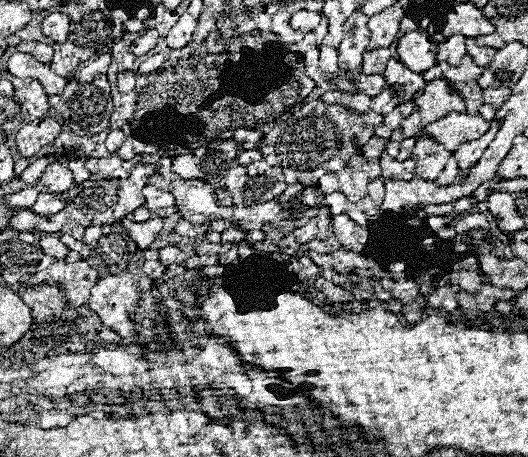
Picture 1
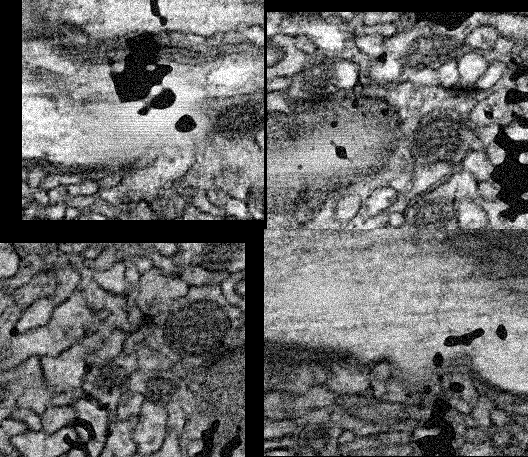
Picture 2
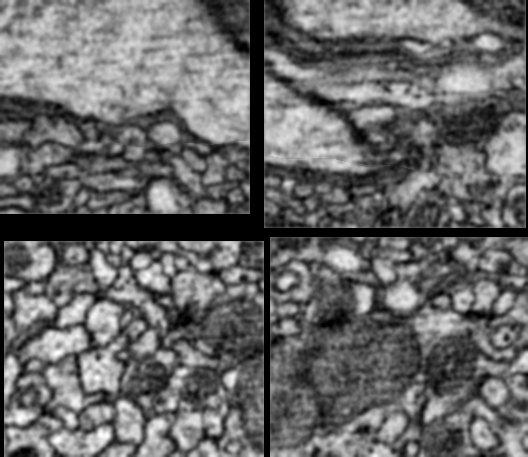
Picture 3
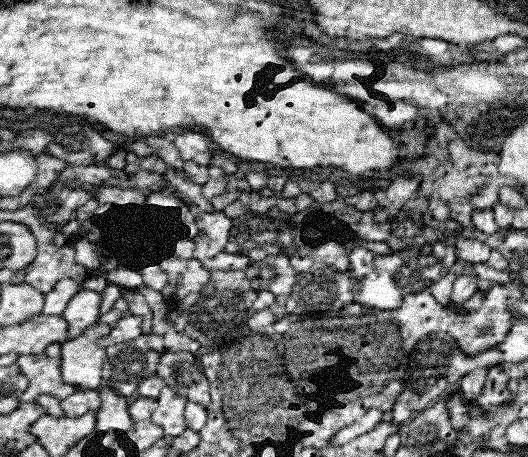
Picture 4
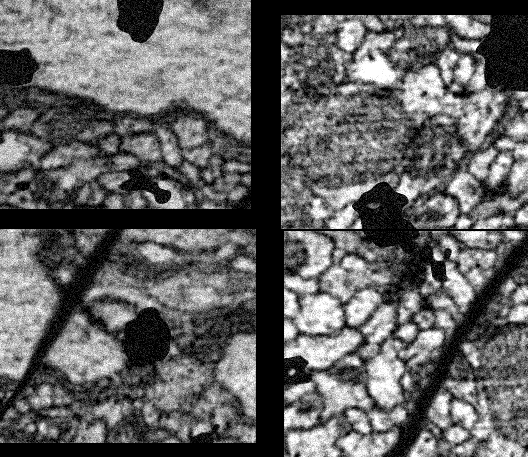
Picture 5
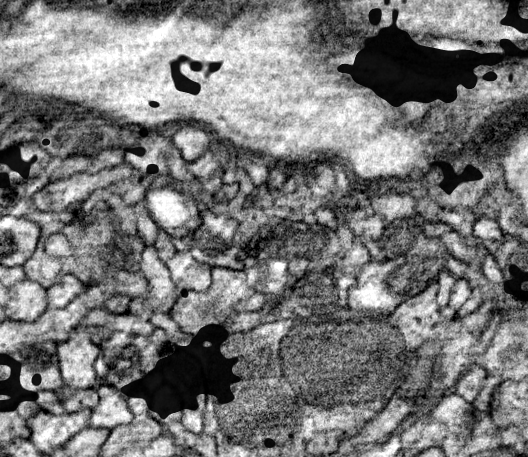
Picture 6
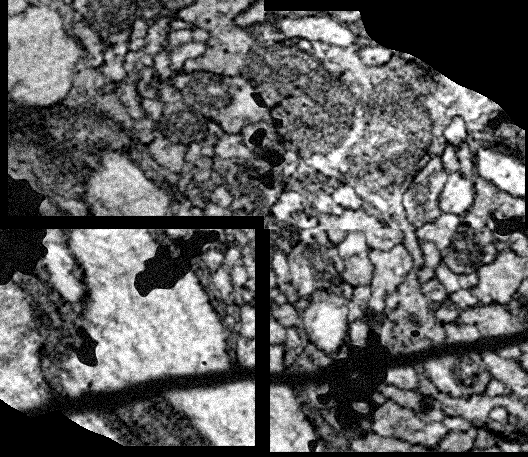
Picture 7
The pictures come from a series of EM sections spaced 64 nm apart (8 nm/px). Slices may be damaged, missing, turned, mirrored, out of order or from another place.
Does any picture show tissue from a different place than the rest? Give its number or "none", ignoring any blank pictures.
none

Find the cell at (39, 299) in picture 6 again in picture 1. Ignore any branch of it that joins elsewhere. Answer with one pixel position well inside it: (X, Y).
(522, 161)

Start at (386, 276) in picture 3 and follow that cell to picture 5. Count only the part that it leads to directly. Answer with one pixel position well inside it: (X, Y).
(352, 33)

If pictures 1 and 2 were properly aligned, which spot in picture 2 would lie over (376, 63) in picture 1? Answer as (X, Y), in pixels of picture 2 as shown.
(129, 406)

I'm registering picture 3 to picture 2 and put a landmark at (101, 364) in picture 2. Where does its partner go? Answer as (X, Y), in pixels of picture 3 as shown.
(138, 362)

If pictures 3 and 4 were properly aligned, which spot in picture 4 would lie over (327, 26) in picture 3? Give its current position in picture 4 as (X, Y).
(342, 27)

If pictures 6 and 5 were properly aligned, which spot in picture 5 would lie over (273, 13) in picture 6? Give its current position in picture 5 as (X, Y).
(15, 236)

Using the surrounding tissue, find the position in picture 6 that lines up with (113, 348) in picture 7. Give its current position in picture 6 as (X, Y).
(295, 47)

